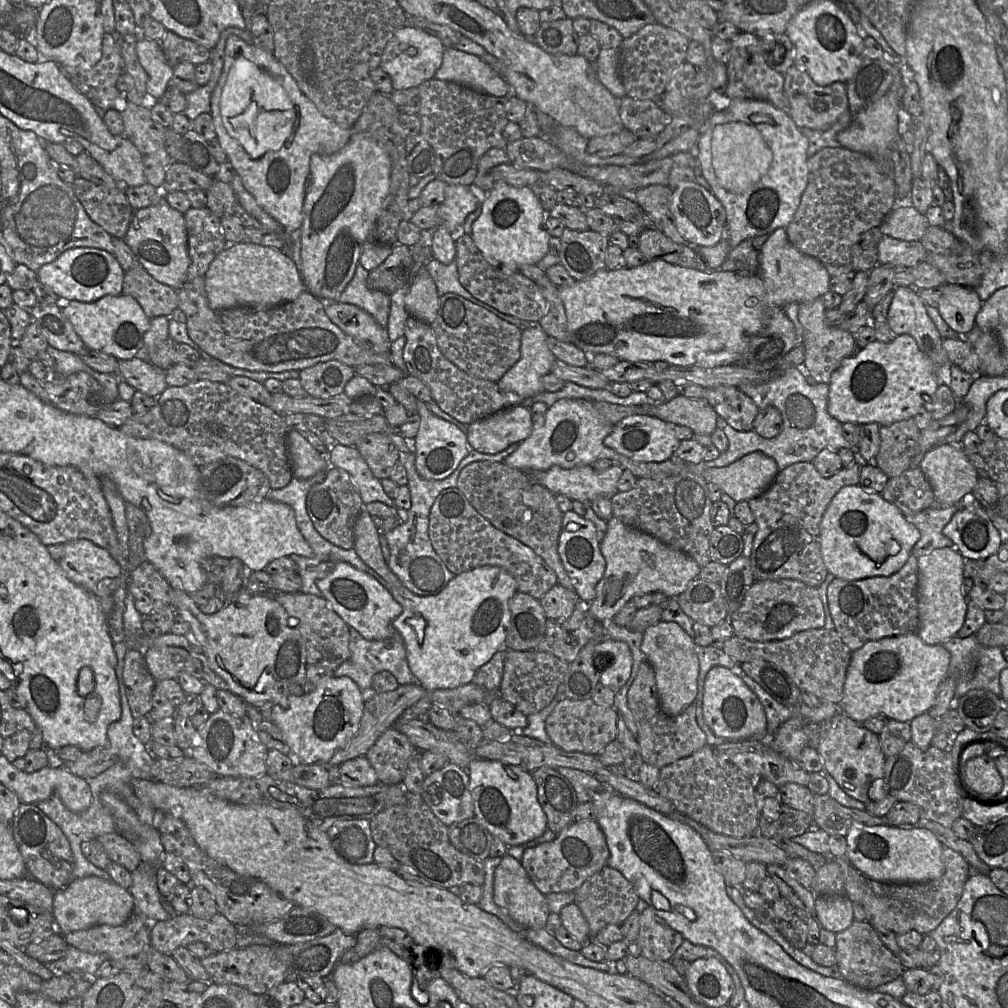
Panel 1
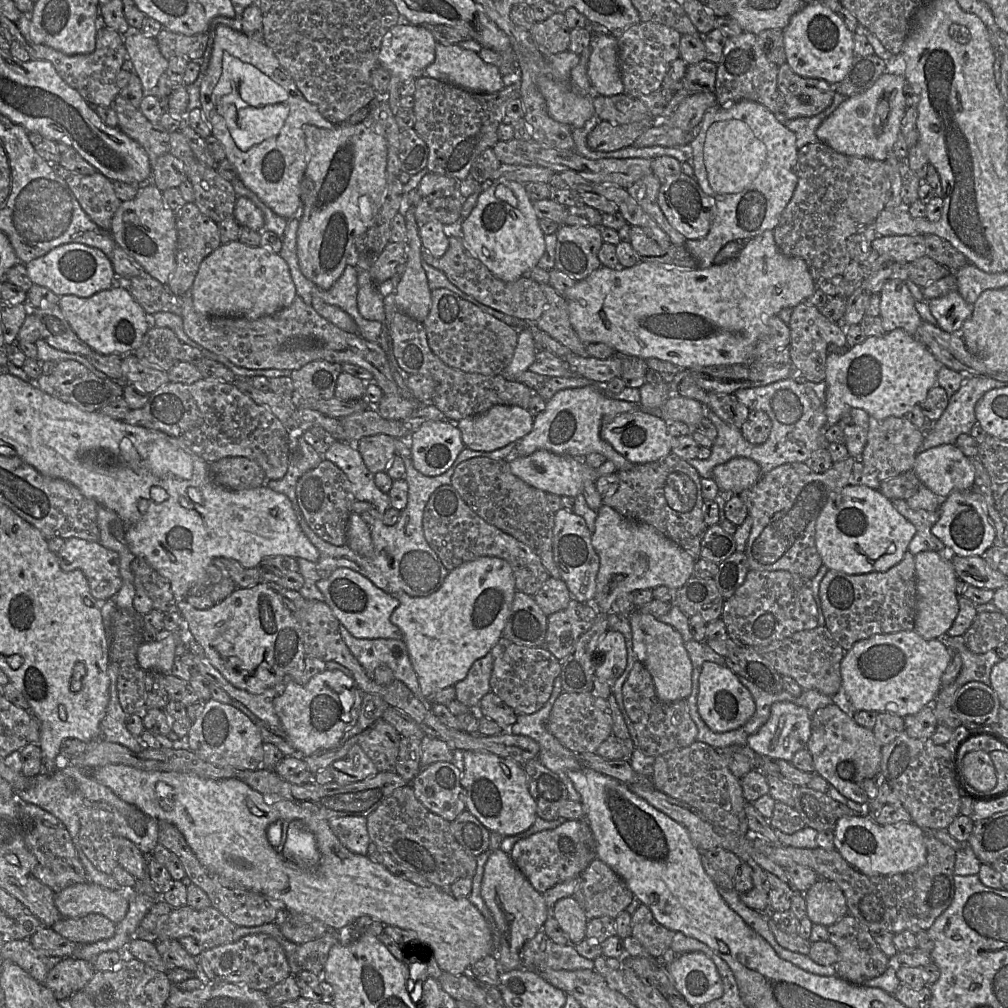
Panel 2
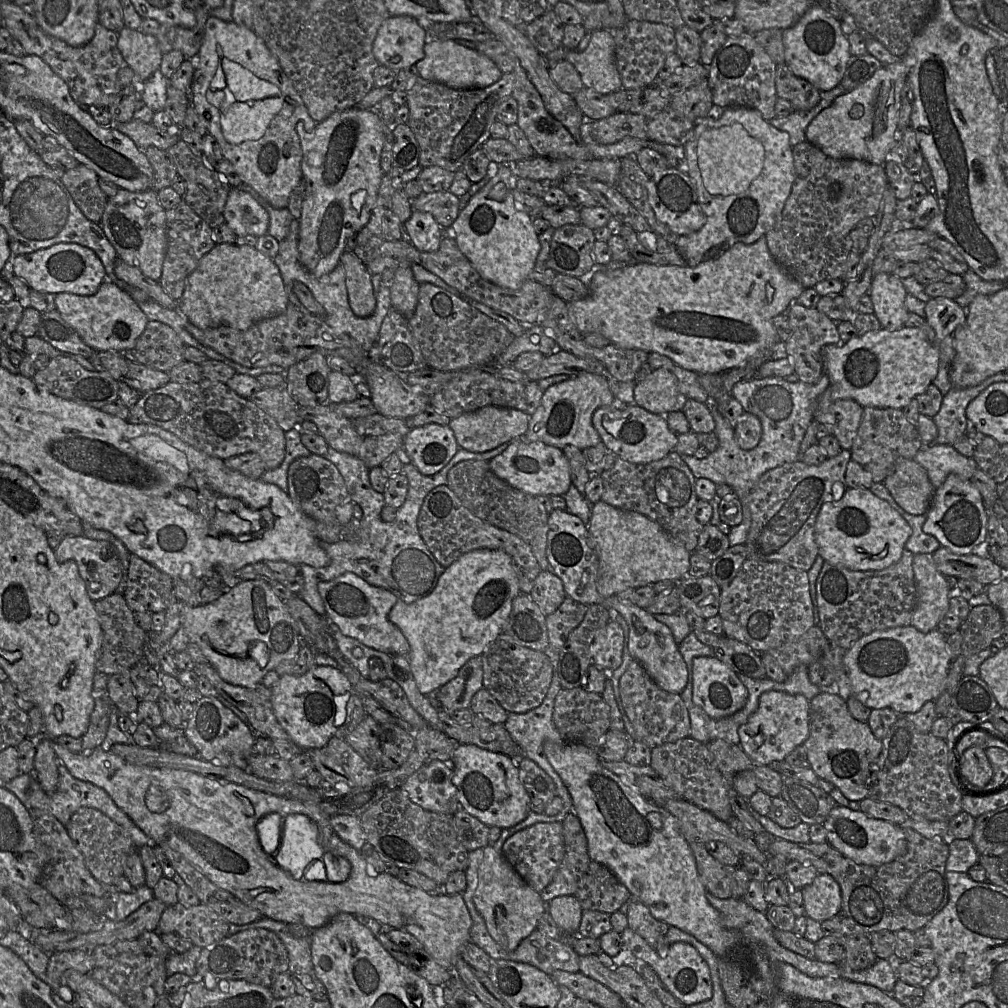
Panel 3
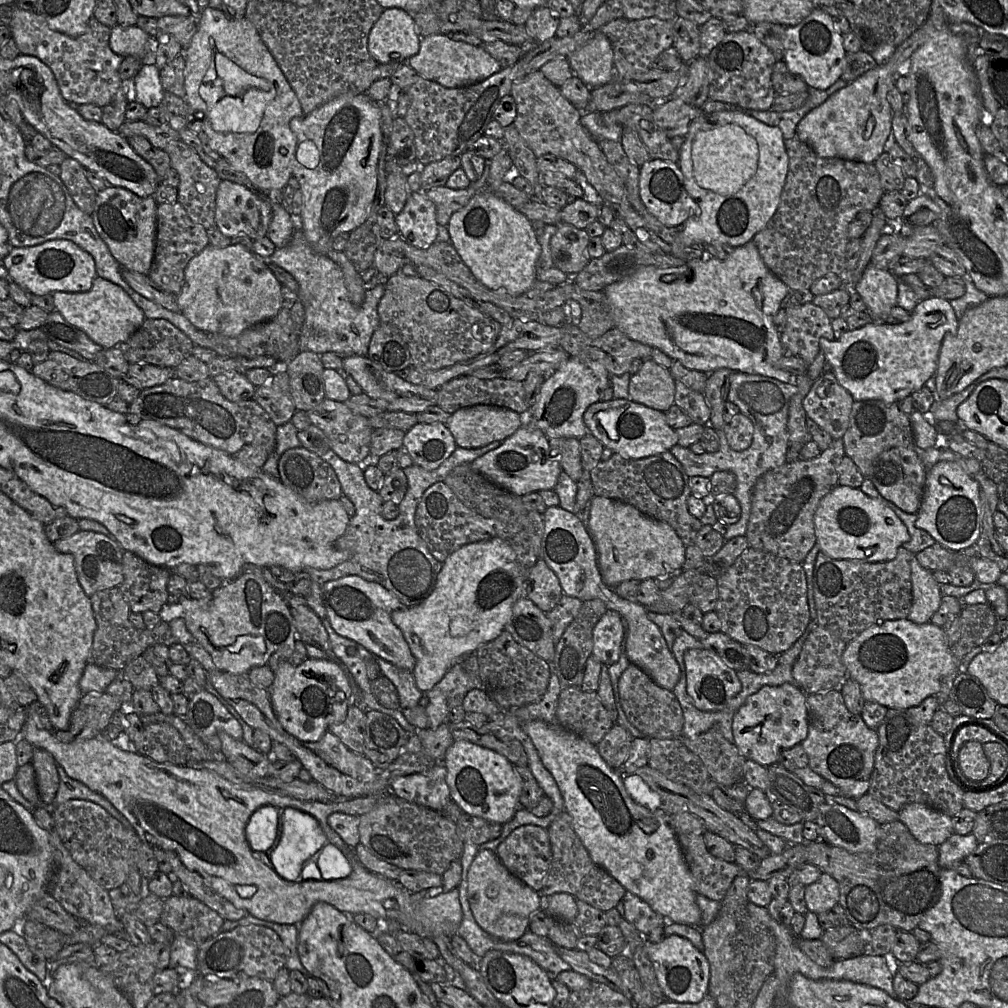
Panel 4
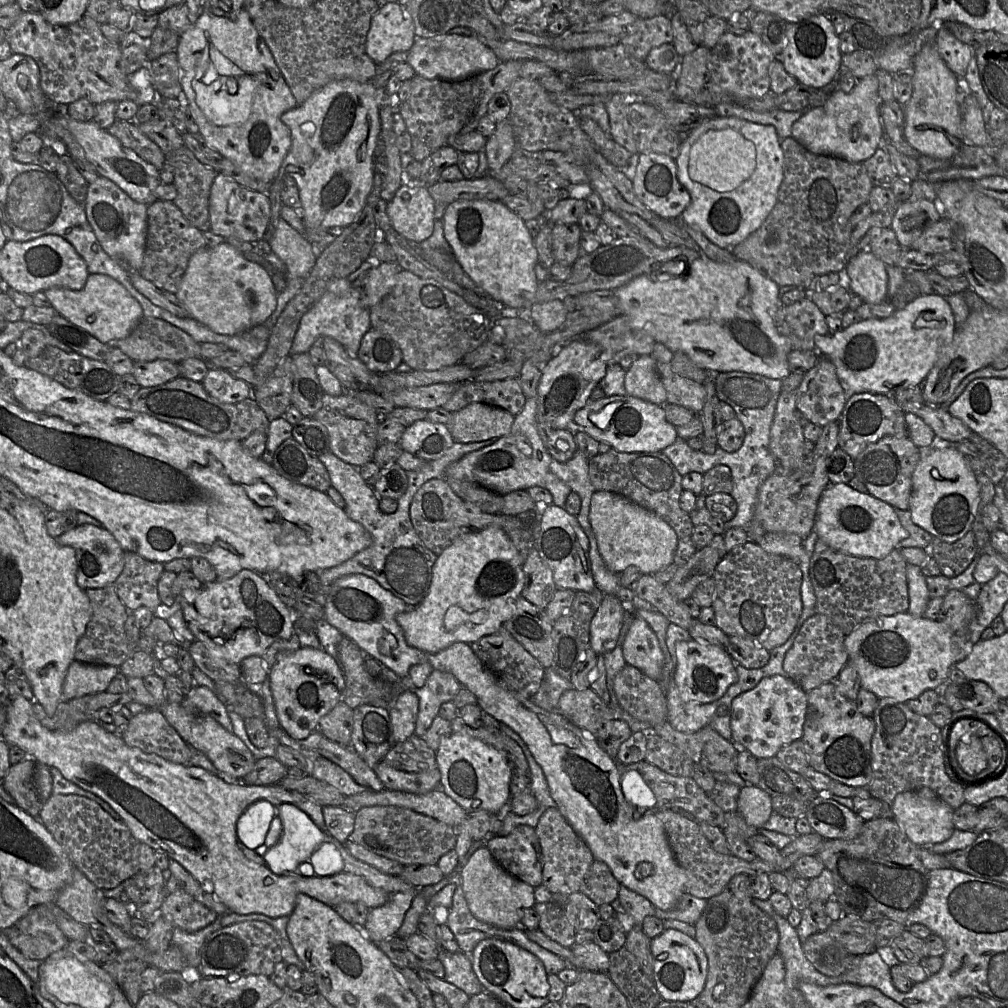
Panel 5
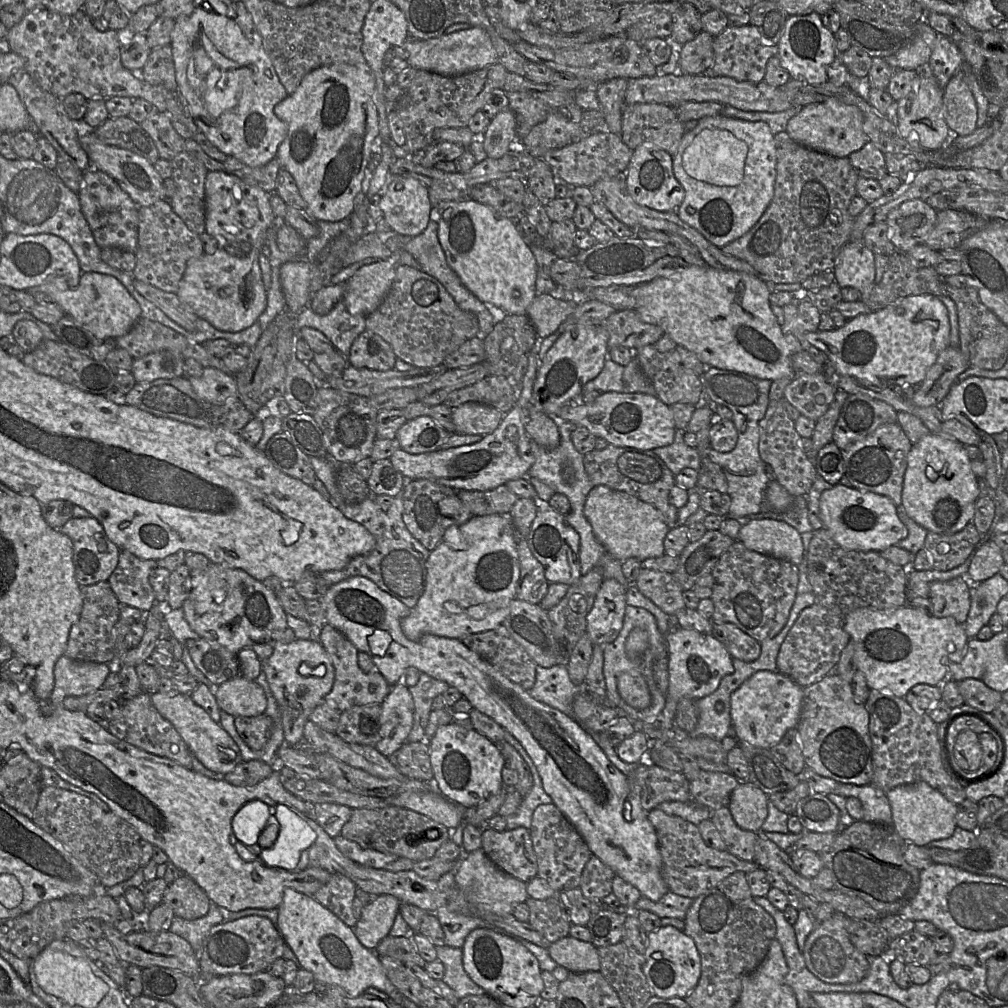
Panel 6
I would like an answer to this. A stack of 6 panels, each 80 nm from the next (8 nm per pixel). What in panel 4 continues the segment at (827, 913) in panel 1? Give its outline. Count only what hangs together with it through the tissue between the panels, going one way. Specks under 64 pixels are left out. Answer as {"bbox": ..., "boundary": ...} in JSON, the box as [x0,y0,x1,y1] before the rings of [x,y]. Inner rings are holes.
{"bbox":[804,873,839,913],"boundary":[[[821,873],[817,881],[805,886],[804,899],[812,913],[832,911],[839,903],[839,885],[831,875]]]}

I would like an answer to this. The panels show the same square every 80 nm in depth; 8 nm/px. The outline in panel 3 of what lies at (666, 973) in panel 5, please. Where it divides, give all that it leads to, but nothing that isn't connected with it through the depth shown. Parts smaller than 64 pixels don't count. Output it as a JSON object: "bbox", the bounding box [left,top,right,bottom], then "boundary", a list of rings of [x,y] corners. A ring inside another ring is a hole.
{"bbox":[622,927,713,1006],"boundary":[[[627,927],[622,933],[623,949],[627,949],[640,963],[650,965],[669,992],[685,1006],[709,1000],[713,995],[713,984],[708,963],[697,949],[686,942],[671,944],[665,956],[661,956],[644,938]]]}

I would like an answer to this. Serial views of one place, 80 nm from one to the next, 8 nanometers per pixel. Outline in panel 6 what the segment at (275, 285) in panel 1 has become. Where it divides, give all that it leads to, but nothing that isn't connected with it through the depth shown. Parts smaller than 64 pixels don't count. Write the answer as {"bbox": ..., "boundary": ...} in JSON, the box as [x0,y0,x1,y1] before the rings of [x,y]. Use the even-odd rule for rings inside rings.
{"bbox":[177,248,267,332],"boundary":[[[222,248],[213,254],[204,254],[191,259],[181,279],[177,296],[200,318],[207,320],[216,329],[225,332],[239,332],[255,324],[267,307],[267,290],[257,259],[232,256]]]}

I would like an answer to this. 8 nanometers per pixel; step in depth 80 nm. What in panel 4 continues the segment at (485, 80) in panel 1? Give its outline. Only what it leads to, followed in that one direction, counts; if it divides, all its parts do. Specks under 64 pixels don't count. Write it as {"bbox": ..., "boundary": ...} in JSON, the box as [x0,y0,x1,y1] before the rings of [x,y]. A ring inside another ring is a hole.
{"bbox":[406,34,502,88],"boundary":[[[446,34],[424,37],[421,40],[419,52],[410,57],[406,63],[421,78],[446,88],[461,88],[479,83],[502,69],[500,64],[481,46],[453,40]]]}

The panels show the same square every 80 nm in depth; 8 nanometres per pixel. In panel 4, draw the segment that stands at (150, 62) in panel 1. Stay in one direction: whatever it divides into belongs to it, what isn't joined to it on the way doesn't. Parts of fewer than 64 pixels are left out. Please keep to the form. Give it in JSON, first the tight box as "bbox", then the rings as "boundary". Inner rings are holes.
{"bbox":[110,25,156,59],"boundary":[[[117,25],[111,29],[110,47],[118,55],[145,59],[151,54],[156,38],[138,26]]]}

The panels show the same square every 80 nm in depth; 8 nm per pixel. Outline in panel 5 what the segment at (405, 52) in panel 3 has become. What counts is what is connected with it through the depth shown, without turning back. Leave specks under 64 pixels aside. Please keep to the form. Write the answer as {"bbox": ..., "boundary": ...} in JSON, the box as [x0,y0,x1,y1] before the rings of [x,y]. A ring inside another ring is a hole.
{"bbox":[366,1,416,63],"boundary":[[[396,1],[382,3],[373,16],[366,38],[366,54],[376,63],[396,52],[409,52],[416,39],[409,13]]]}

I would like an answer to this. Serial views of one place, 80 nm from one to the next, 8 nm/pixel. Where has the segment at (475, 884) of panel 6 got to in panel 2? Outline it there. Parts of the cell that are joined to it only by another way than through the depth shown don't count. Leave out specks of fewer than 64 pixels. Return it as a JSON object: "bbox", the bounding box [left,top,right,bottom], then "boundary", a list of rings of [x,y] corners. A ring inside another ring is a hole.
{"bbox":[481,849,548,971],"boundary":[[[497,849],[491,852],[485,864],[481,896],[495,922],[493,955],[503,971],[522,968],[522,949],[525,943],[542,930],[548,917],[543,895],[531,885],[510,856]]]}

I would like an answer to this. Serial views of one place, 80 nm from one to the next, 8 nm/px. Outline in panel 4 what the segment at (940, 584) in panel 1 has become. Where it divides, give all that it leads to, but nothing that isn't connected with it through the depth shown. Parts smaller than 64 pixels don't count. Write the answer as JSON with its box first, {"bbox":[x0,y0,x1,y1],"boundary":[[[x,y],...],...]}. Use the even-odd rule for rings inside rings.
{"bbox":[908,555,942,624],"boundary":[[[915,555],[910,561],[910,568],[913,599],[908,619],[916,624],[929,623],[931,617],[941,604],[942,594],[940,592],[940,583],[935,580],[932,571],[920,565]]]}

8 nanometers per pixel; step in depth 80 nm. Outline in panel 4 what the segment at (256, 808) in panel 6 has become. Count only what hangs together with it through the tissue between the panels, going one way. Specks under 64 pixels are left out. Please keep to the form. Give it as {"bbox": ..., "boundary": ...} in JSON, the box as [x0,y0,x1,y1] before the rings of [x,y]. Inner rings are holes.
{"bbox":[245,805,281,853],"boundary":[[[270,805],[254,811],[245,828],[247,841],[253,851],[269,853],[275,843],[280,817],[281,810]]]}

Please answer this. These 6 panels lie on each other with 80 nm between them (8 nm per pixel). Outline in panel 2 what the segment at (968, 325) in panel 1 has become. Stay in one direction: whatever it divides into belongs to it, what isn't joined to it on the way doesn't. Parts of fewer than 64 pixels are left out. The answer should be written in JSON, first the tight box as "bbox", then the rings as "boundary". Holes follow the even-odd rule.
{"bbox":[928,290,973,333],"boundary":[[[957,290],[929,300],[928,305],[937,326],[948,333],[958,332],[973,310],[973,305],[967,303]]]}

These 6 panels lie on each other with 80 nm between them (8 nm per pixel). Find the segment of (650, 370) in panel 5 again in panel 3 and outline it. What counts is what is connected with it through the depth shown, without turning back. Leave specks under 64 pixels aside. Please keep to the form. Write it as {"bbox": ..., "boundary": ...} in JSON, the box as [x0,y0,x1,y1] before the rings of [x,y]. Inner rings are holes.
{"bbox":[635,368,686,415],"boundary":[[[665,368],[653,369],[645,379],[635,382],[635,403],[649,412],[666,415],[671,411],[682,411],[683,398],[686,397],[679,392],[676,377],[670,370]]]}

